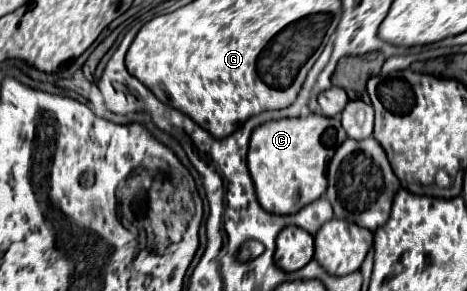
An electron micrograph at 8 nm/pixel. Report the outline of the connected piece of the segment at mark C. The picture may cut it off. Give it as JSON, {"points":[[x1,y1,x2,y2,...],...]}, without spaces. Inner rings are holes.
{"points":[[321,114,269,120,255,128,247,162,259,204,273,214,293,214,317,200,327,188,327,164,335,154,335,146,345,138,341,122]]}

